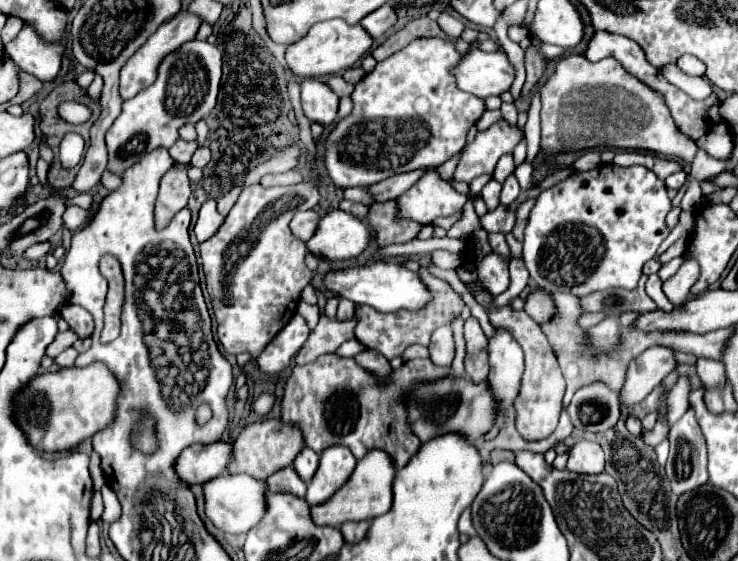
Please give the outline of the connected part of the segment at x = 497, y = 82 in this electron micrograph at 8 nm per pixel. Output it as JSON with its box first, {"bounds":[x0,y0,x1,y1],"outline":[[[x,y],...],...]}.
{"bounds":[451,48,515,98],"outline":[[[471,48],[461,58],[461,62],[455,64],[451,74],[455,76],[459,90],[469,92],[473,96],[481,96],[481,98],[487,98],[491,94],[499,96],[503,90],[509,90],[513,80],[515,80],[515,68],[513,68],[513,64],[507,60],[507,56],[503,52],[481,52],[477,48]]]}

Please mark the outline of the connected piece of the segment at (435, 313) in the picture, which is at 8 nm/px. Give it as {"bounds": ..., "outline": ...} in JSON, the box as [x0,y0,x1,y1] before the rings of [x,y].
{"bounds":[355,268,465,360],"outline":[[[421,268],[419,272],[421,272],[423,282],[427,284],[427,288],[429,288],[431,294],[433,294],[433,300],[427,304],[427,308],[417,310],[417,312],[399,310],[399,312],[393,312],[393,314],[377,312],[377,310],[373,310],[371,306],[361,306],[361,308],[357,310],[357,316],[359,316],[359,322],[357,322],[357,328],[355,328],[357,340],[359,340],[365,348],[383,354],[387,360],[393,360],[393,358],[401,356],[403,350],[405,350],[409,344],[429,346],[431,332],[433,332],[435,328],[439,328],[439,326],[447,324],[451,318],[459,316],[459,314],[463,312],[463,308],[465,308],[465,302],[463,302],[461,294],[455,292],[445,280],[429,274],[425,268]]]}

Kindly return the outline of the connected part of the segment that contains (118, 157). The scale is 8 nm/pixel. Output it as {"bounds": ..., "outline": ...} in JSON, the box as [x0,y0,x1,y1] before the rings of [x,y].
{"bounds":[107,40,221,174],"outline":[[[189,40],[187,44],[179,46],[175,52],[167,54],[159,68],[157,68],[157,80],[143,88],[137,96],[133,96],[131,100],[123,102],[123,110],[117,116],[117,120],[113,122],[113,126],[107,132],[107,150],[109,150],[109,164],[107,168],[115,174],[121,174],[127,166],[135,164],[143,154],[163,146],[169,148],[173,142],[177,142],[179,138],[179,128],[183,124],[197,124],[199,120],[203,120],[205,116],[209,116],[209,112],[213,110],[215,102],[217,102],[217,94],[219,94],[219,84],[221,84],[221,50],[205,40]]]}

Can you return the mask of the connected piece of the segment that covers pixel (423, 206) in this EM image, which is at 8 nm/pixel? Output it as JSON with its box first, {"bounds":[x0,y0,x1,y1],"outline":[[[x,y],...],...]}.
{"bounds":[397,170,469,224],"outline":[[[427,170],[403,196],[397,198],[397,220],[413,220],[431,224],[439,216],[457,212],[469,196],[455,192],[447,182],[439,180],[437,170]]]}

